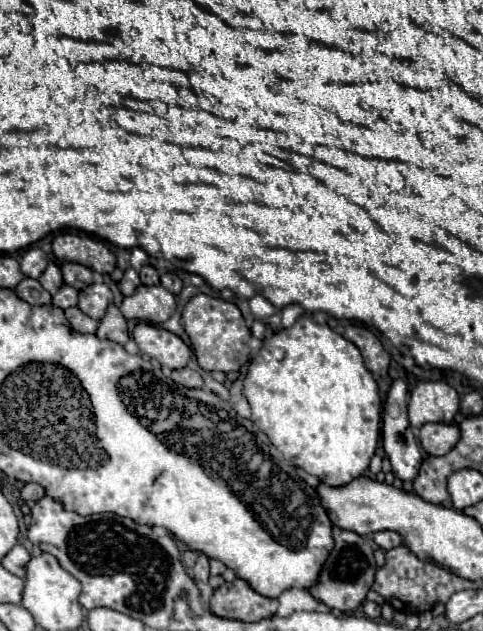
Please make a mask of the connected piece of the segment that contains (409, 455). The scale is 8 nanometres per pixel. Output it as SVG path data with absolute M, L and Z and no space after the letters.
M397 379L387 395L383 409L383 449L393 465L393 475L413 481L419 473L423 455L407 419L407 385Z

